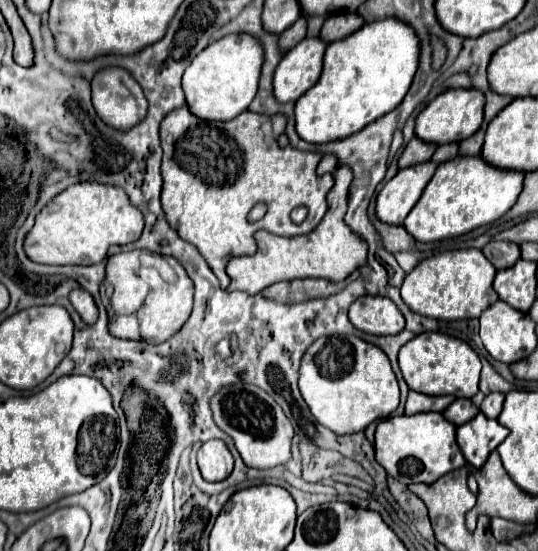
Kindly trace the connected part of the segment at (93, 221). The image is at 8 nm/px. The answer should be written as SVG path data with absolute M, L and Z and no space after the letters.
M80 182L58 196L54 196L38 214L32 230L24 238L24 252L38 264L98 264L106 260L106 252L112 244L130 244L142 234L142 214L134 208L118 186L104 186L98 182Z

